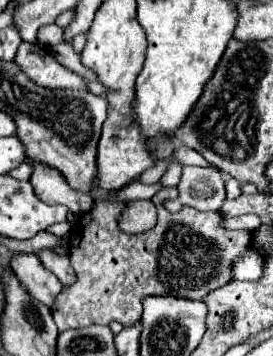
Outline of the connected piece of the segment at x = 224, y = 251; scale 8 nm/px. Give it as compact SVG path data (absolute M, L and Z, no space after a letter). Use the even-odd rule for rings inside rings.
M161 188L151 198L157 208L157 224L141 234L125 234L119 228L119 216L127 202L93 202L93 208L71 228L69 260L77 274L77 282L65 286L53 304L53 320L59 332L89 324L109 324L113 320L127 328L139 320L141 300L149 294L173 294L201 300L207 292L231 280L231 260L245 252L251 242L251 232L229 232L221 228L219 212L181 208L173 214L165 210L163 202L175 198L175 188Z

